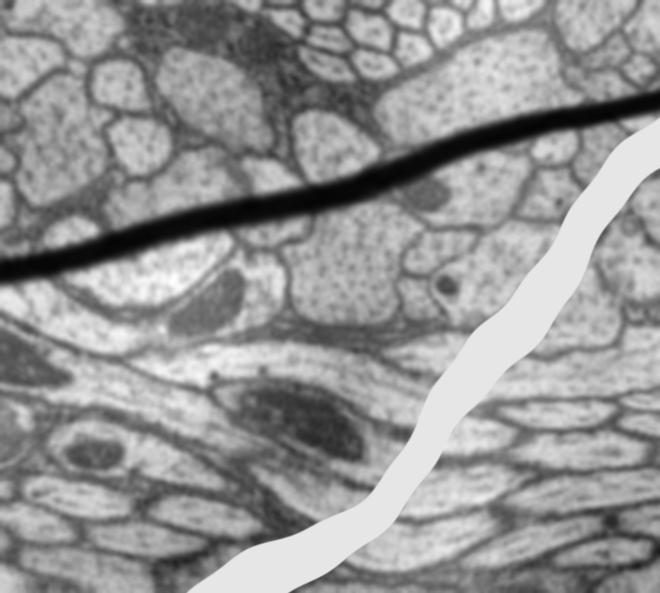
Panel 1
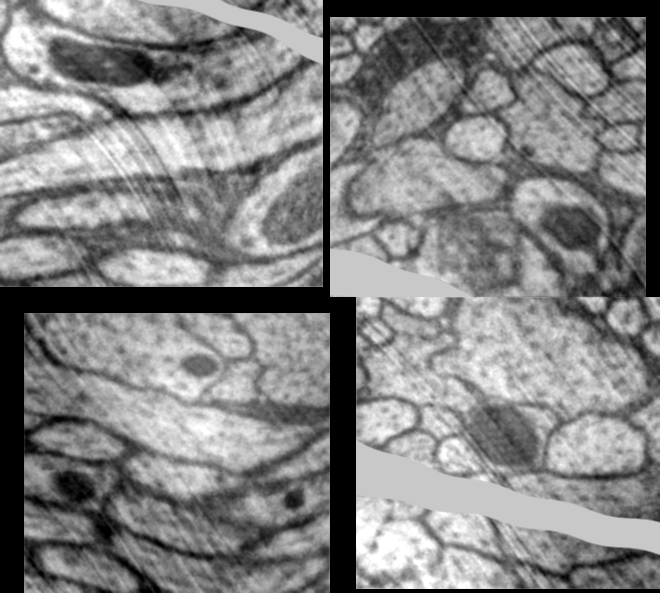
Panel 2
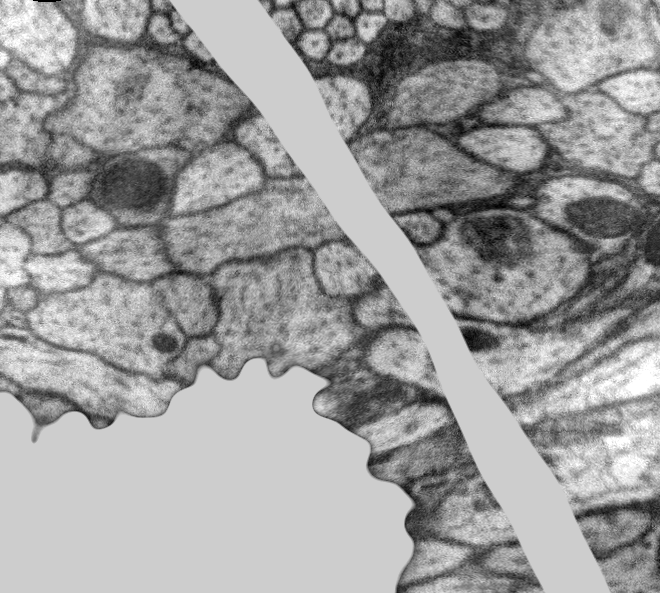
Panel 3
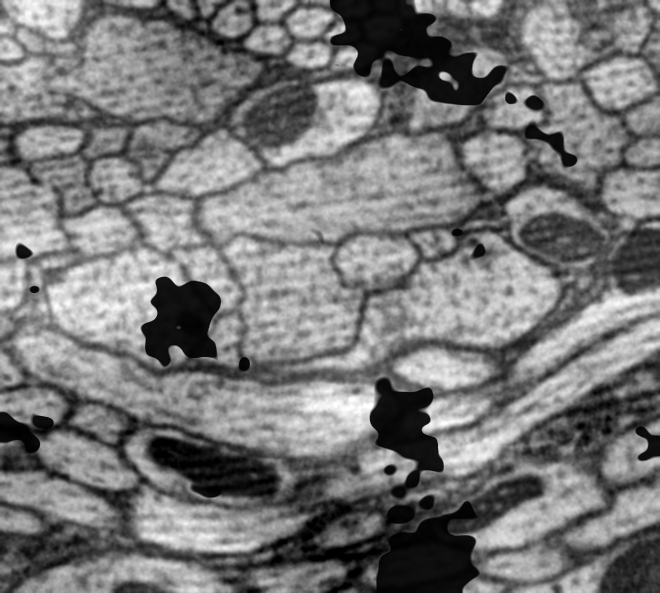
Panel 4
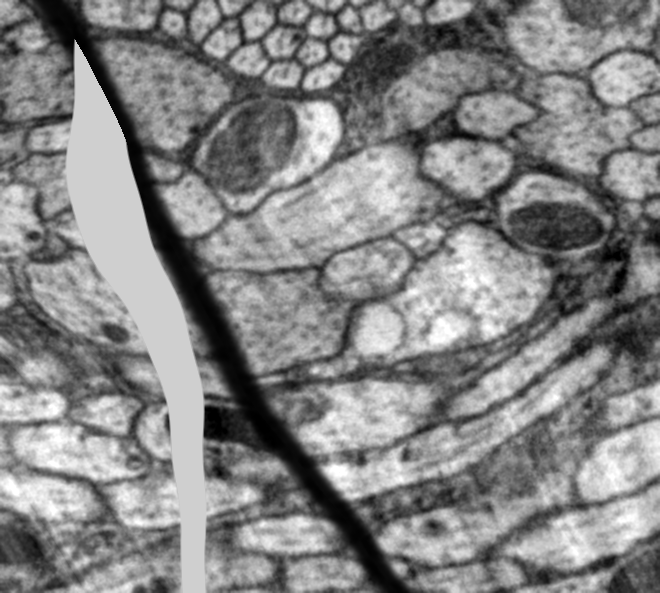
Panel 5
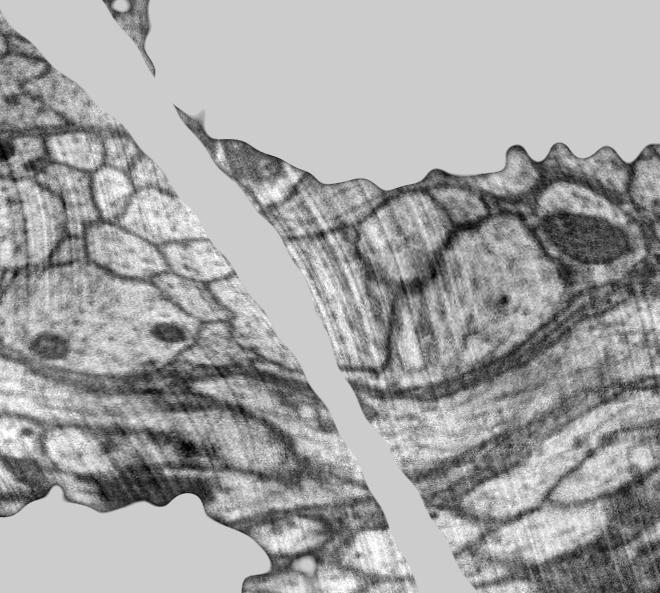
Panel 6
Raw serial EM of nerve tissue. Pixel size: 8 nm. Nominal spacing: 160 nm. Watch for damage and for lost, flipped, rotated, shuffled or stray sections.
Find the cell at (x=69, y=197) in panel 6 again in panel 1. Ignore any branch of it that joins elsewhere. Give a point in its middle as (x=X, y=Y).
(x=598, y=141)

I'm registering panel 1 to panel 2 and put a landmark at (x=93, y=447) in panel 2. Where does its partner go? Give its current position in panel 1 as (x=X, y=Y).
(x=587, y=420)

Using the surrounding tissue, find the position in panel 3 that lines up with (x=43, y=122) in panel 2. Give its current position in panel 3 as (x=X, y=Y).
(x=391, y=424)

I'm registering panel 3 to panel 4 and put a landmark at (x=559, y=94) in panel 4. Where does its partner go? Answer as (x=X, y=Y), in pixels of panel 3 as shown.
(x=581, y=102)

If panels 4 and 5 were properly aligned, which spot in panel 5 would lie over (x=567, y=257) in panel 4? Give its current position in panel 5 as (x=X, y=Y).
(x=572, y=243)

